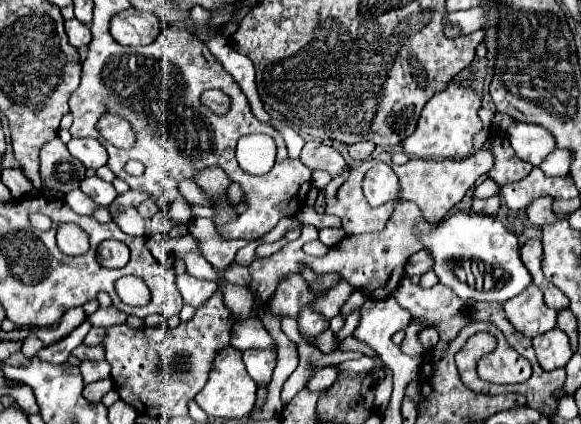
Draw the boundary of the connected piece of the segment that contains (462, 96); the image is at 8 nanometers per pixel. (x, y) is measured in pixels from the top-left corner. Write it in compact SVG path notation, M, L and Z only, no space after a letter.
M452 78L446 90L434 94L424 106L414 134L402 144L404 152L410 158L464 158L472 150L472 138L482 130L482 120L478 116L480 108L482 98L478 96L478 92L468 82Z

